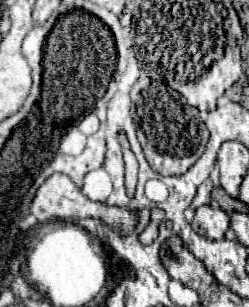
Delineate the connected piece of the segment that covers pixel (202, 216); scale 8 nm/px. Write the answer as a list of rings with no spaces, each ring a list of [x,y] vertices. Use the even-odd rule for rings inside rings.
[[[211,205],[199,207],[195,211],[195,219],[191,225],[193,225],[193,231],[199,233],[201,237],[209,241],[219,241],[225,237],[229,229],[229,215],[219,207],[211,207]]]

